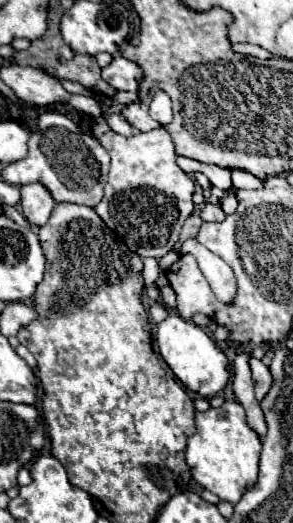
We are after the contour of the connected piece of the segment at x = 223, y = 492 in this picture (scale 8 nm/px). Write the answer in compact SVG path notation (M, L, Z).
M227 400L221 408L209 408L205 412L197 412L195 428L197 428L197 432L195 432L195 436L191 436L187 440L187 452L185 452L193 480L197 484L201 484L205 490L211 490L213 494L217 494L221 500L237 504L241 500L243 492L247 492L247 488L251 488L251 484L255 484L255 480L259 476L261 436L253 428L249 428L243 406L239 402L231 402L231 400Z

